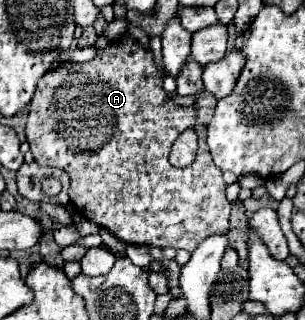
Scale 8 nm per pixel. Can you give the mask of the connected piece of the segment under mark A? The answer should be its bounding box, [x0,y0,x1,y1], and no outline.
[26,35,230,253]

